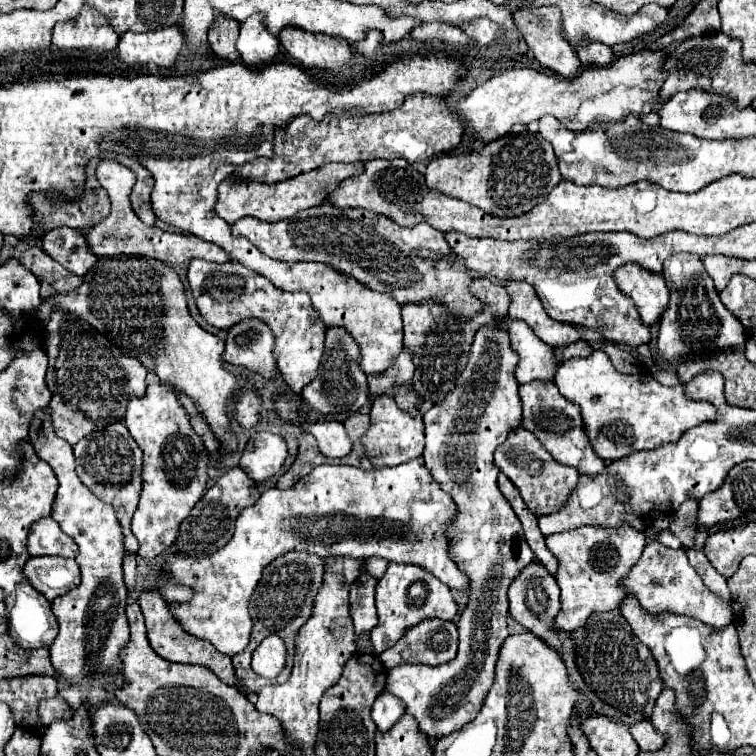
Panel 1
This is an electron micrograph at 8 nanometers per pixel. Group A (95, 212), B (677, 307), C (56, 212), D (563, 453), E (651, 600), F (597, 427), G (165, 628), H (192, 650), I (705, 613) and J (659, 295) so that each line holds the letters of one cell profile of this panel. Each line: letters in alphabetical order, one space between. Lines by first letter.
A C
B
D
E I
F
G H
J

